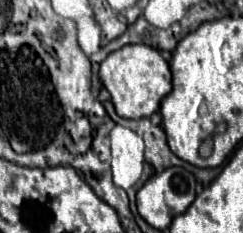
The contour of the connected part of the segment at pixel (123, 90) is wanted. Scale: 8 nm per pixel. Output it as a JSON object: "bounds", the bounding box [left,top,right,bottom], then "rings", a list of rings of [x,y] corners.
{"bounds":[99,44,171,118],"rings":[[[127,44],[111,52],[99,70],[103,88],[111,94],[111,102],[121,118],[149,118],[159,110],[161,100],[171,92],[171,72],[169,64],[163,60],[161,52],[145,44]]]}

